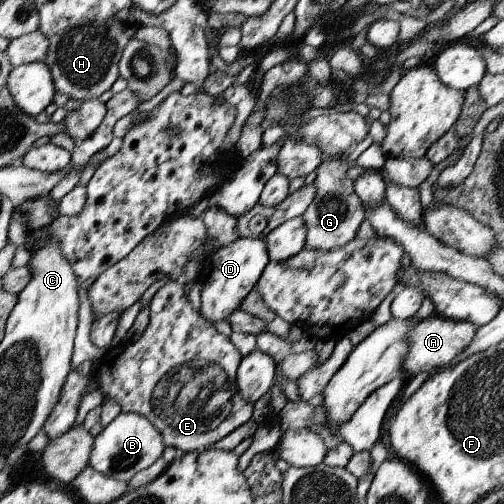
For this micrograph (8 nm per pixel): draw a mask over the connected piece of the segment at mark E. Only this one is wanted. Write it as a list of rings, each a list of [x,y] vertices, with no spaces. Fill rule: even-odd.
[[[183,280],[169,281],[161,287],[152,297],[149,308],[149,323],[140,338],[103,351],[97,363],[96,376],[84,377],[77,370],[70,371],[62,386],[60,400],[56,400],[56,406],[44,422],[43,429],[49,440],[60,438],[72,428],[90,382],[96,384],[106,401],[118,402],[121,412],[147,417],[162,435],[164,446],[175,448],[180,454],[206,450],[250,420],[253,404],[244,400],[237,382],[237,370],[243,356],[226,335],[218,332],[213,324],[194,310],[184,290]]]

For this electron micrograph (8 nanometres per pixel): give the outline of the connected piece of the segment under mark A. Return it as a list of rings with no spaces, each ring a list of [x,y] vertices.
[[[432,314],[425,319],[419,320],[416,326],[412,326],[406,334],[408,342],[408,356],[402,366],[403,378],[409,380],[420,372],[440,368],[454,360],[462,350],[466,350],[470,340],[476,334],[477,326],[468,321],[452,320]]]

